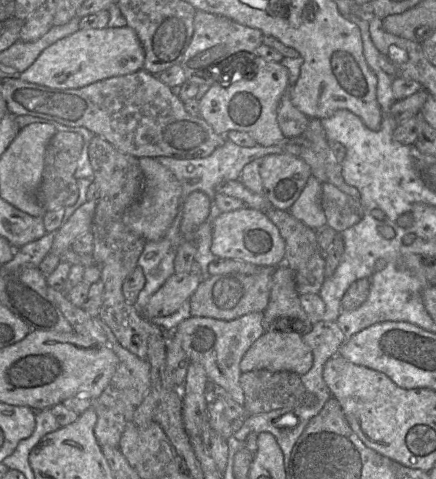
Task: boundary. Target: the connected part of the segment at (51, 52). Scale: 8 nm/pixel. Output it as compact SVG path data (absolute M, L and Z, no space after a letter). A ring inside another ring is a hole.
M128 27L85 29L58 40L46 48L19 79L53 89L77 89L143 69L144 49L136 32Z

